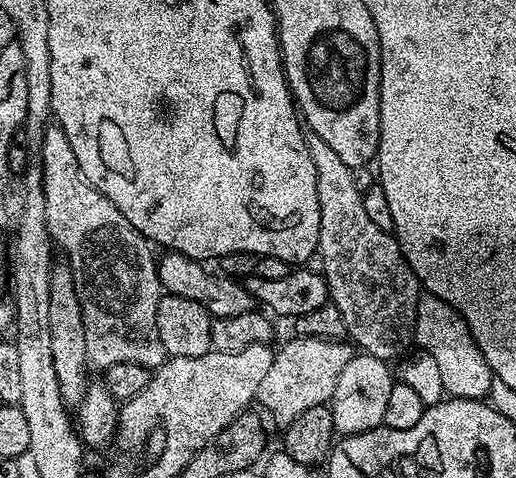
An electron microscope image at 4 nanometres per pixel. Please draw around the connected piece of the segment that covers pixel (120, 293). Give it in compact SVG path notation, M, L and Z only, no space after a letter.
M49 124L44 127L44 135L38 144L40 150L40 159L38 165L42 176L44 177L44 195L46 196L46 220L48 221L48 232L52 237L53 243L57 247L64 249L64 254L68 258L76 258L76 266L74 265L74 273L76 275L76 291L78 292L78 300L82 308L82 316L84 317L84 331L86 332L86 352L88 353L88 362L91 365L100 366L99 368L107 368L114 364L138 364L139 366L147 366L149 368L160 368L165 365L166 353L159 339L157 325L157 311L159 300L162 295L162 287L160 277L156 271L158 265L157 255L152 255L154 251L153 243L147 238L142 237L139 232L130 224L130 220L126 220L126 216L122 216L122 212L118 212L118 208L114 208L114 204L110 204L110 200L106 200L106 196L102 192L98 192L91 184L84 179L83 172L80 171L78 164L78 156L74 156L74 148L70 148L70 140L66 140L66 132L64 127L59 124Z

